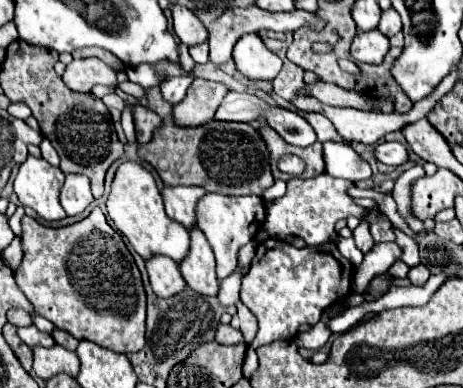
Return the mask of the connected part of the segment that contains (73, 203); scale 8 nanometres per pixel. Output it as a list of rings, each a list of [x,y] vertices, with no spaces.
[[[66,175],[66,181],[60,189],[60,205],[66,215],[80,215],[94,201],[90,193],[90,181],[84,175]]]

